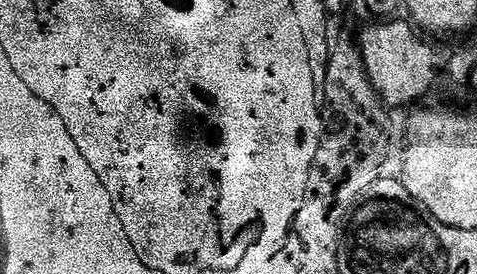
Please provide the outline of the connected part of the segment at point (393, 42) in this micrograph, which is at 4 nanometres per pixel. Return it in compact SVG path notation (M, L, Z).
M390 19L385 22L387 25L374 25L364 30L360 54L370 84L383 102L406 105L433 90L437 59L433 44L425 36L417 37L413 24L401 25L396 20Z

